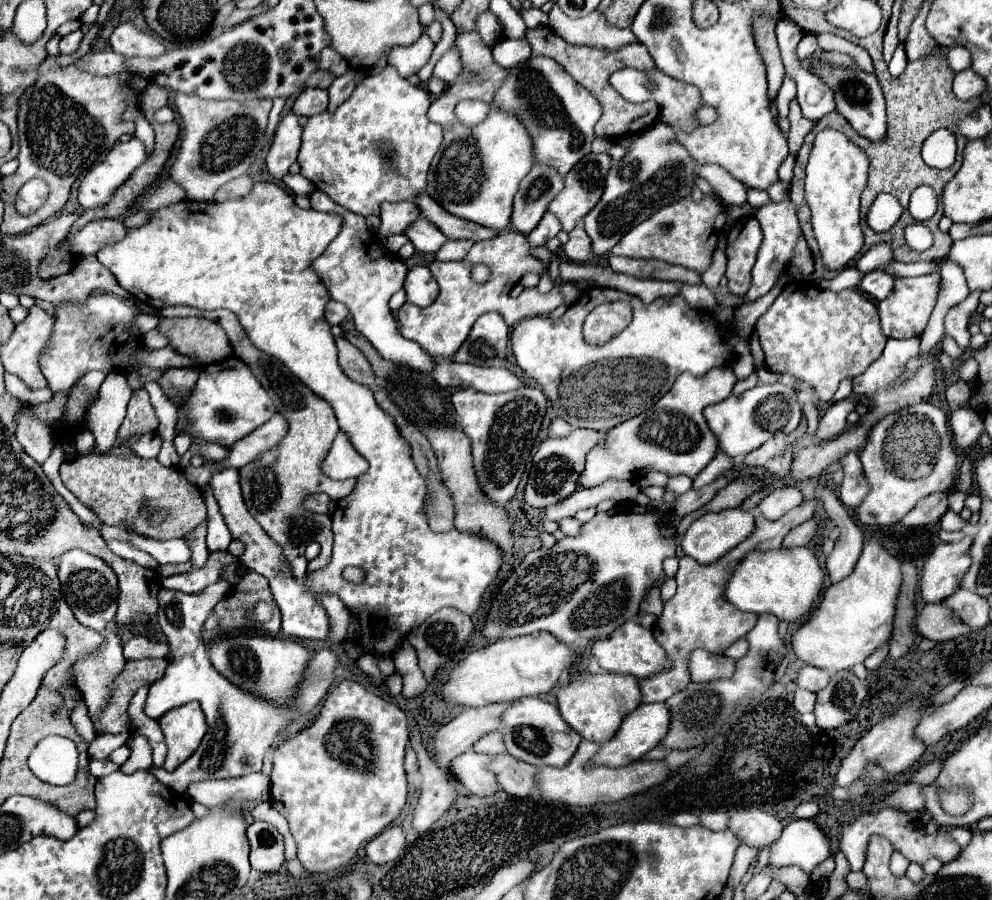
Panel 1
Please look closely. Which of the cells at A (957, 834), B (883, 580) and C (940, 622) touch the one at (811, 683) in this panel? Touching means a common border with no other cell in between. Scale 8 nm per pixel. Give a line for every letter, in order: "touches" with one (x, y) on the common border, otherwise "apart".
A: apart
B: touches (818, 667)
C: apart

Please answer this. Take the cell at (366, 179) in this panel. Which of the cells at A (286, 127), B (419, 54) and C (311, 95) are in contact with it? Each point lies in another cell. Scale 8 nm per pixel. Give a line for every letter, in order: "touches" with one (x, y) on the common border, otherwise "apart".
A: touches (300, 144)
B: touches (397, 70)
C: touches (318, 114)

